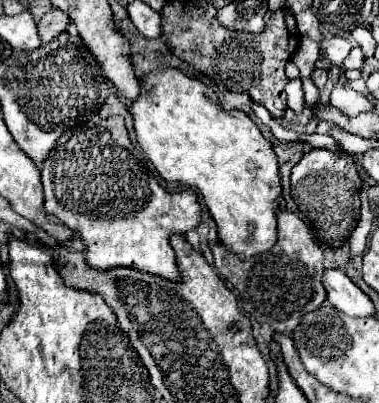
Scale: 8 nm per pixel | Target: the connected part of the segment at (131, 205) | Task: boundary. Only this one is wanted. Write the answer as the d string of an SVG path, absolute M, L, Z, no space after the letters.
M114 116L114 118L94 118L92 122L84 122L82 126L74 128L74 130L68 130L64 132L62 138L58 138L58 144L52 148L52 152L48 154L48 158L44 160L42 164L42 186L44 186L44 208L48 214L54 214L62 224L66 224L70 230L74 230L82 242L86 244L84 248L84 254L86 254L86 262L92 266L92 268L98 268L98 270L108 270L108 268L114 268L114 266L130 266L130 268L136 268L136 270L142 270L142 272L152 272L152 274L158 274L158 276L164 276L168 280L178 280L180 278L180 272L176 268L176 258L174 258L174 250L172 246L168 244L168 238L172 232L178 232L178 234L184 234L192 228L198 226L198 220L200 220L200 206L198 206L198 200L196 200L196 192L194 190L178 190L178 192L168 192L166 188L162 188L162 184L158 182L158 178L152 174L152 170L148 168L148 162L146 158L142 156L140 148L134 146L128 138L128 132L124 128L124 118L120 116Z

